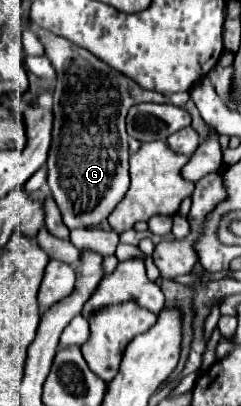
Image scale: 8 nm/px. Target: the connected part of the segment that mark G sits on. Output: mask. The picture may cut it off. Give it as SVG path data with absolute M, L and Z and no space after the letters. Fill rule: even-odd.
M27 20L27 28L37 34L39 42L45 48L45 56L51 60L57 72L57 82L53 90L53 140L47 158L47 186L51 188L51 196L55 198L63 224L73 230L81 226L93 226L105 220L113 208L121 202L125 192L129 190L129 146L127 146L127 132L125 132L125 116L129 106L139 102L157 102L165 104L167 98L159 92L147 92L137 86L131 78L123 76L121 72L113 70L99 58L95 58L85 48L75 46L63 36L51 34L35 26L35 22Z

